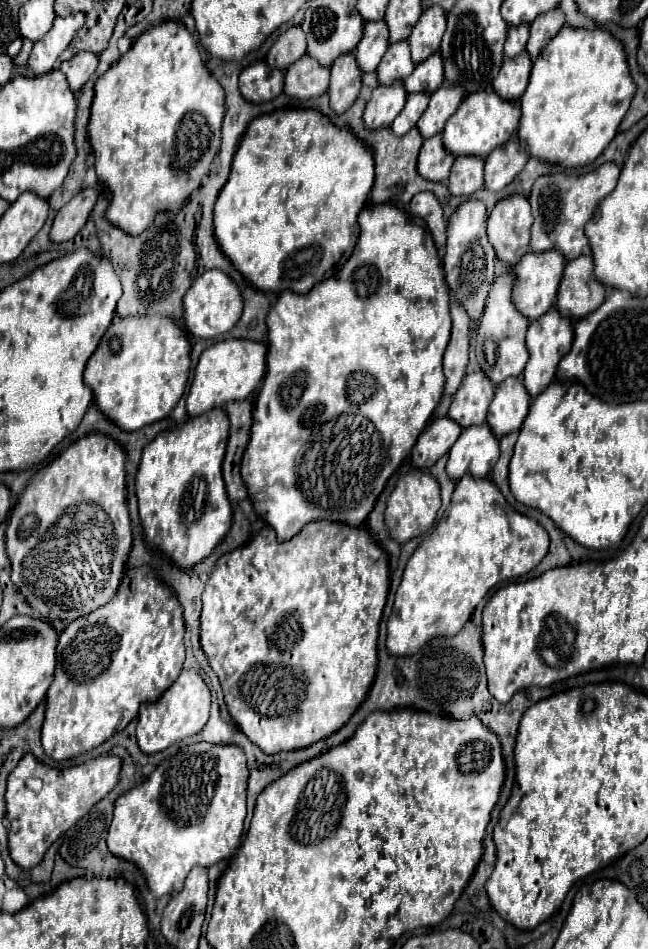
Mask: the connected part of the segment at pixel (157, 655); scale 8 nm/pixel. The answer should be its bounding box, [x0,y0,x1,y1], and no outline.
[41,565,185,761]

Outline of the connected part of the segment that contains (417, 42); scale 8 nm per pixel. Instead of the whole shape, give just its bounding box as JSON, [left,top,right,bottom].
[409,5,445,63]

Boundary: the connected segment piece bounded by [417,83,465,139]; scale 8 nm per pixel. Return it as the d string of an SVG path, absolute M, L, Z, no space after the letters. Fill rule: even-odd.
M441 85L433 95L431 95L431 101L429 101L429 107L425 109L425 113L421 115L421 119L417 121L417 127L423 135L423 139L435 135L435 133L441 133L443 131L443 125L445 121L457 111L459 103L463 101L465 97L465 91L463 87L457 87L457 85Z

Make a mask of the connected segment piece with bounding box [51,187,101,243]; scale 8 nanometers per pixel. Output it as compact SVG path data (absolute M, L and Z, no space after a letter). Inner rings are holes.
M87 187L83 189L79 195L75 195L55 217L53 221L53 231L51 231L51 239L55 243L61 241L69 241L73 239L83 225L87 223L87 217L91 215L97 197L99 197L99 189L97 187Z

